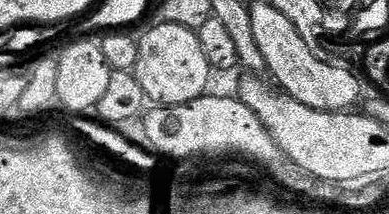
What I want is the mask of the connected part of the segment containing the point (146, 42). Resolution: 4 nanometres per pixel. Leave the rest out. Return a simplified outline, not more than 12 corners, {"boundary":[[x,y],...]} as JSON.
{"boundary":[[170,23],[137,39],[132,70],[153,105],[210,90],[197,32]]}

